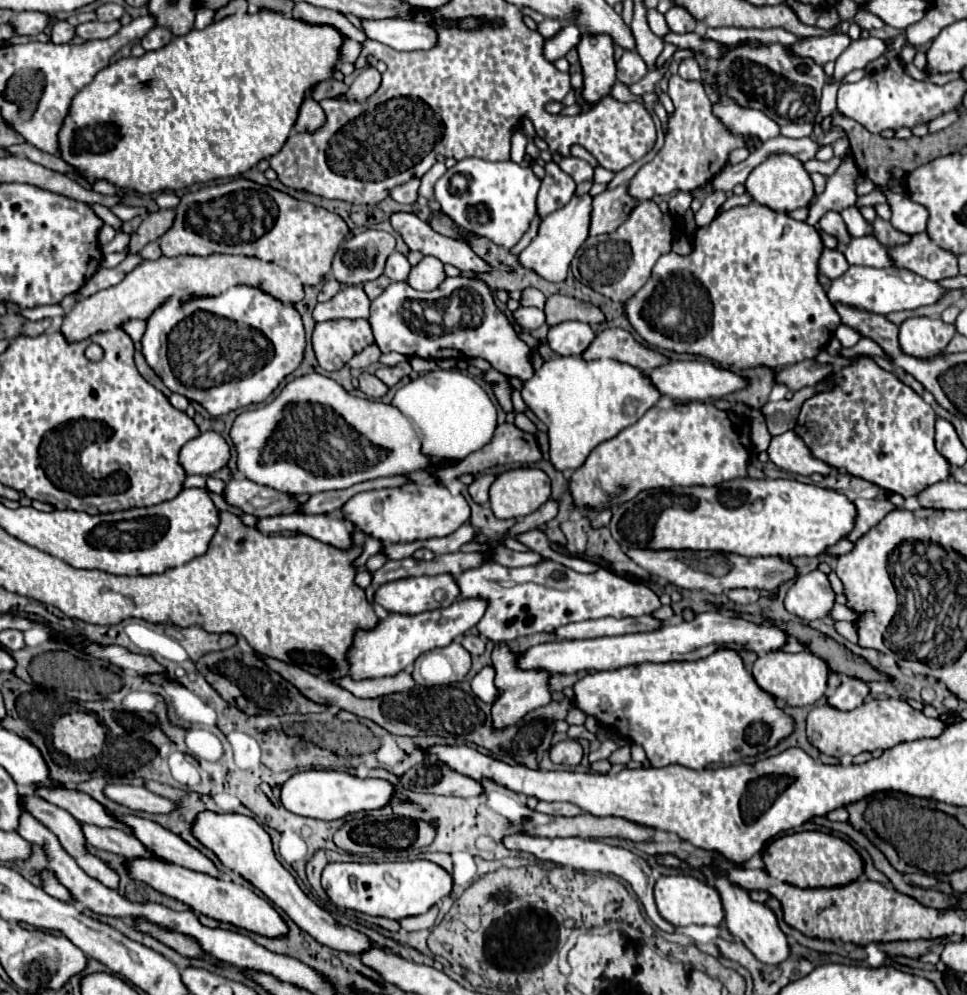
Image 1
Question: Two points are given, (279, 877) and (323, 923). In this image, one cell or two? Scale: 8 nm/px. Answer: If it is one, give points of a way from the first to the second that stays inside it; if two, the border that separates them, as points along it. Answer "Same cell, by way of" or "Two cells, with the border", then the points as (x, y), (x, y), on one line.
Same cell, by way of (302, 901)

